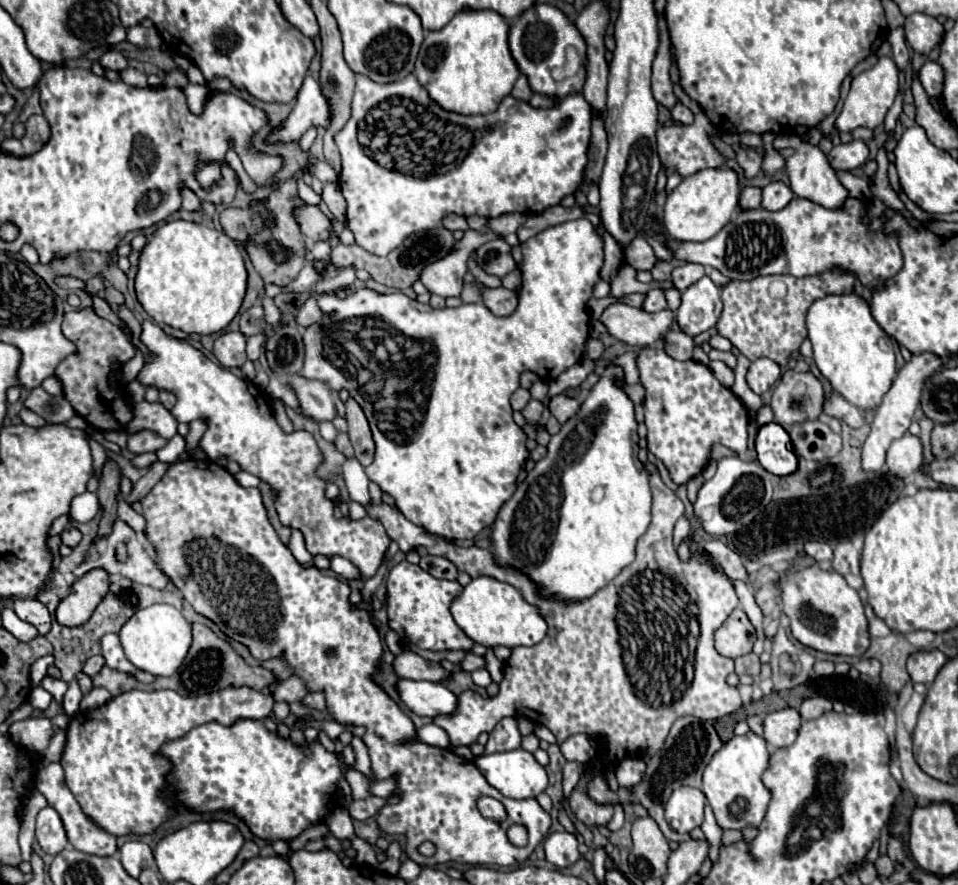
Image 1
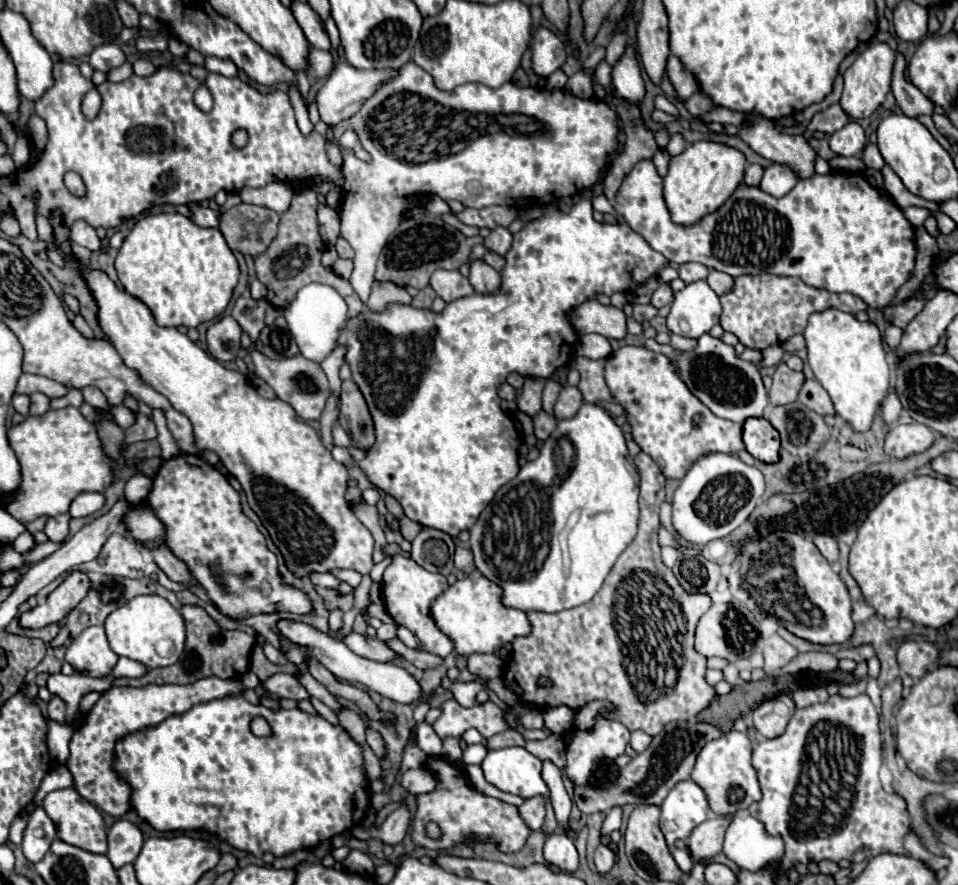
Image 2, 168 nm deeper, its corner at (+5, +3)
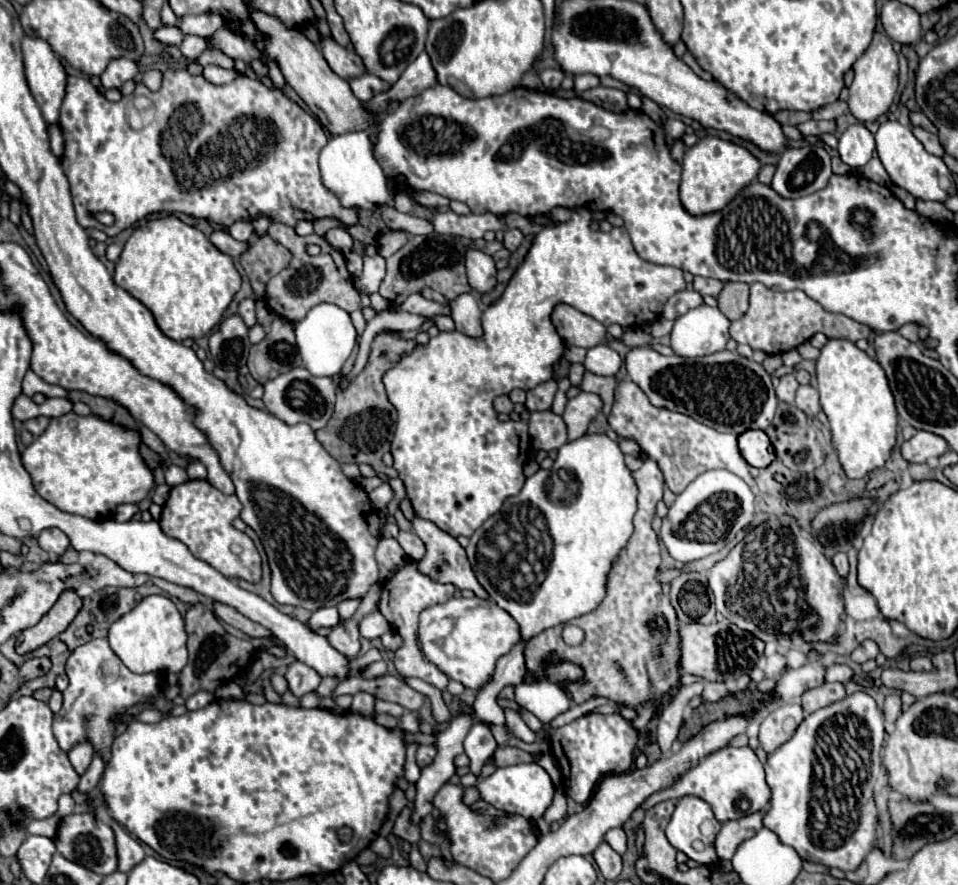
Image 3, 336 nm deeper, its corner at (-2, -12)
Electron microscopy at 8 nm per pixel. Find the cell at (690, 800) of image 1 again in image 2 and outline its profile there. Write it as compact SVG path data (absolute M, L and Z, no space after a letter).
M684 780L676 784L662 804L660 828L670 848L678 838L686 840L690 832L708 818L708 802L702 788L692 782Z

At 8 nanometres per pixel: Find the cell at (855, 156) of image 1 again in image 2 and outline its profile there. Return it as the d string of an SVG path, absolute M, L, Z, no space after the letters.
M850 122L830 136L830 150L838 156L858 156L864 150L866 136L860 124Z

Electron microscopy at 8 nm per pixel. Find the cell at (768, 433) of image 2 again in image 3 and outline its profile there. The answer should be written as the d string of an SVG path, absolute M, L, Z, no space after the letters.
M745 431L739 435L739 449L743 459L753 467L767 467L775 459L773 445L763 431Z

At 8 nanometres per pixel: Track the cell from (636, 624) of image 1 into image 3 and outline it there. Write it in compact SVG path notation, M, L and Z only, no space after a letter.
M643 457L643 465L633 471L633 479L639 487L639 505L633 519L635 531L609 571L603 601L591 613L571 621L571 625L585 631L583 643L569 647L561 637L565 625L557 625L533 637L525 651L527 667L531 671L541 671L541 659L553 653L559 659L569 659L585 669L585 685L577 683L567 687L575 703L583 703L599 695L631 709L649 699L659 699L667 705L671 699L669 691L679 683L677 615L669 603L669 597L661 593L661 585L655 579L661 555L657 535L651 529L655 503L663 499L665 481L659 465L649 457Z

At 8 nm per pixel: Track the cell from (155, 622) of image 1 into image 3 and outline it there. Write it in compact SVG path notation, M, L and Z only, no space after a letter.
M165 595L143 597L129 613L109 627L109 645L133 673L171 671L179 673L187 663L187 633L175 603Z

